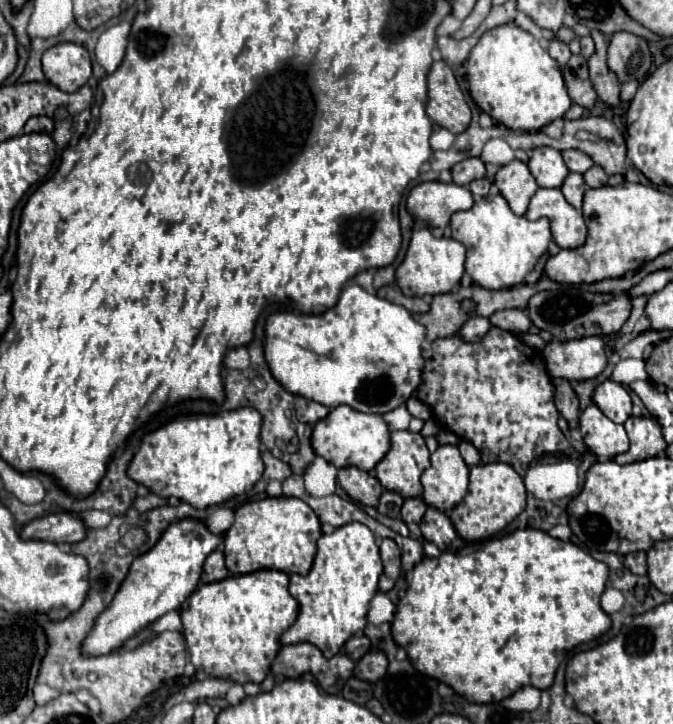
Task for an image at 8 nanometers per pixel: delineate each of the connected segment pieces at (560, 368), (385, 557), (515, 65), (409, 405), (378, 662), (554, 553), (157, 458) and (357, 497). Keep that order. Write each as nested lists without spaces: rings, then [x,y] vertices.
[[[582,337],[582,339],[572,339],[572,341],[552,341],[544,349],[544,359],[552,377],[564,377],[568,381],[598,377],[608,365],[608,337]]]
[[[392,539],[380,541],[380,557],[384,563],[384,573],[380,577],[380,591],[390,591],[400,575],[400,549]]]
[[[514,23],[494,27],[480,37],[468,57],[468,83],[474,103],[488,113],[494,123],[502,123],[514,131],[542,129],[562,117],[572,105],[560,65],[538,39]]]
[[[410,397],[410,399],[406,401],[406,409],[410,411],[412,417],[422,419],[422,421],[428,421],[428,419],[432,417],[432,415],[430,415],[430,409],[428,409],[424,403],[420,403],[416,397]]]
[[[368,651],[358,663],[356,663],[356,669],[354,669],[354,675],[362,681],[378,681],[380,677],[384,677],[388,669],[388,659],[382,651]]]
[[[531,527],[518,529],[510,535],[504,535],[500,539],[492,539],[488,543],[472,543],[472,545],[462,547],[460,551],[454,551],[454,553],[446,551],[436,559],[430,559],[430,557],[422,559],[412,569],[412,573],[408,573],[408,589],[406,589],[406,595],[398,603],[398,611],[392,621],[392,637],[400,647],[406,649],[408,659],[412,661],[412,665],[420,673],[434,677],[438,681],[444,681],[446,685],[450,685],[458,695],[462,695],[470,703],[498,703],[498,701],[510,697],[516,689],[520,689],[524,685],[532,685],[536,689],[548,689],[554,683],[554,675],[556,675],[558,665],[564,661],[564,657],[576,645],[588,643],[588,641],[604,635],[610,629],[612,621],[600,607],[600,595],[606,589],[606,581],[608,581],[608,567],[602,561],[596,561],[594,557],[590,557],[578,545],[554,539],[546,531],[540,531],[540,529]]]
[[[244,407],[222,415],[190,415],[144,435],[128,475],[146,485],[152,493],[176,497],[196,509],[224,503],[250,491],[264,473],[260,457],[262,417],[256,409]]]
[[[356,467],[338,469],[338,483],[350,499],[368,507],[376,507],[380,495],[384,493],[384,487],[378,479],[370,477],[366,471],[360,471]]]

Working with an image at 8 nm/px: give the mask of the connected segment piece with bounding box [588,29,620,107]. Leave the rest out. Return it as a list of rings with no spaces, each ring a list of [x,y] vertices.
[[[592,31],[590,37],[596,43],[596,53],[588,59],[588,67],[590,67],[590,81],[596,89],[596,95],[600,101],[604,101],[606,105],[616,107],[620,103],[620,81],[616,79],[616,75],[608,69],[606,65],[606,43],[604,43],[604,35],[600,31]]]

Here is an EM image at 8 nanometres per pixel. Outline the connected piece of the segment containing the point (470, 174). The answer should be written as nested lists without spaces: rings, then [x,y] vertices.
[[[478,157],[464,159],[452,167],[452,179],[456,185],[470,185],[474,179],[482,179],[484,173],[484,163]]]

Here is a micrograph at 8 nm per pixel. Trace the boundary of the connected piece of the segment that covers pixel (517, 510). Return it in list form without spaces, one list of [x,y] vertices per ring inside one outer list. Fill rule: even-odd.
[[[486,463],[470,469],[470,485],[464,501],[452,509],[450,521],[456,533],[468,541],[488,539],[514,521],[526,507],[526,489],[522,477],[508,463]]]

